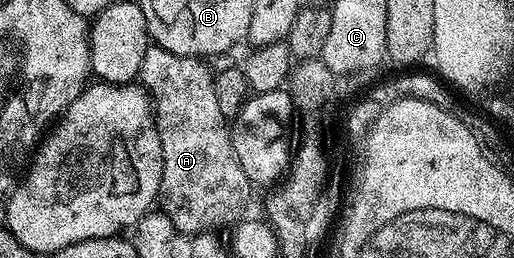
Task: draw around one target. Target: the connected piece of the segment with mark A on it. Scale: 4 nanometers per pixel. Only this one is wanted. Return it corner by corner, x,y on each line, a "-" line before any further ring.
150,46
138,77
148,99
152,101
152,111
156,113
156,129
162,142
162,182
158,197
159,211
174,225
177,233
185,237
216,234
219,228
231,229
245,215
248,195
254,191
246,170
238,162
232,145
230,121
222,114
218,98
214,94
214,72
208,69
203,59
195,56
179,56
165,48

